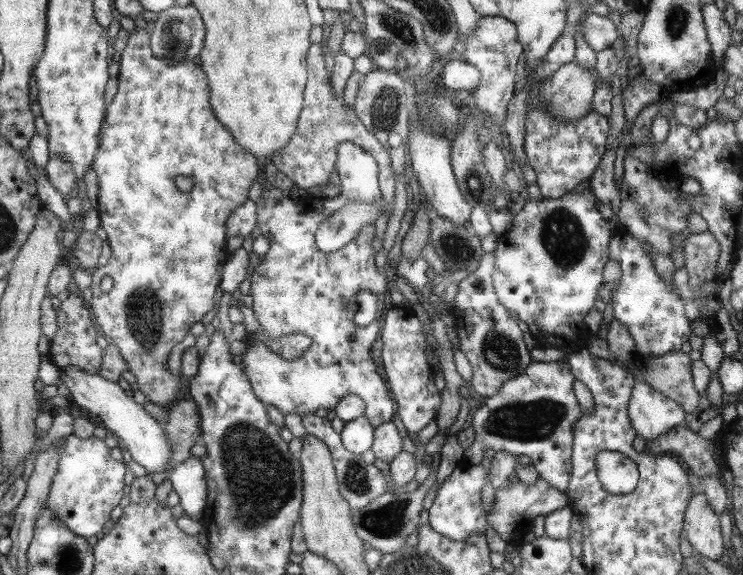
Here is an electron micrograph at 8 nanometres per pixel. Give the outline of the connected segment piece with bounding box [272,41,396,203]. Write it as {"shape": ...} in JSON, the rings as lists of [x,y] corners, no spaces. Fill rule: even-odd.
{"shape":[[[324,42],[310,46],[308,52],[310,59],[310,88],[308,98],[306,98],[304,111],[299,119],[299,126],[291,142],[284,149],[274,154],[272,158],[274,166],[278,171],[284,173],[294,186],[301,189],[309,189],[315,185],[326,185],[329,178],[337,170],[338,144],[340,142],[350,142],[360,146],[368,152],[379,164],[379,187],[383,194],[383,202],[393,203],[395,196],[395,173],[391,168],[391,157],[386,148],[382,146],[372,132],[364,127],[353,110],[349,110],[347,102],[340,94],[334,91],[332,85],[332,66],[328,66],[328,48],[324,47]]]}

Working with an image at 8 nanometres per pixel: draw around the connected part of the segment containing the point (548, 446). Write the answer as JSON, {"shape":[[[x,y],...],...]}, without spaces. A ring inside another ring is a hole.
{"shape":[[[530,362],[526,372],[504,382],[503,389],[496,396],[488,397],[477,407],[472,418],[474,442],[463,452],[463,462],[472,466],[480,465],[489,448],[494,451],[516,454],[517,457],[520,454],[526,454],[526,456],[530,456],[530,466],[538,471],[540,478],[558,490],[568,491],[574,468],[572,453],[575,444],[575,424],[583,414],[583,408],[575,396],[575,382],[575,375],[572,374],[571,366],[567,362]]]}

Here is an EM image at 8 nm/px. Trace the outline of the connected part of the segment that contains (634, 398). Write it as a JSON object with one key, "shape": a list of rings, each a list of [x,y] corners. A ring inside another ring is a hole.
{"shape":[[[641,379],[641,382],[635,384],[631,395],[630,417],[632,426],[638,431],[637,436],[646,439],[646,442],[678,425],[684,425],[686,415],[686,410],[678,402],[653,390],[646,381]]]}

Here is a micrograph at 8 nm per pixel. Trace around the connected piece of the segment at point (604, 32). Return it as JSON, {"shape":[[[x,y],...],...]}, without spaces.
{"shape":[[[595,13],[586,14],[582,18],[582,35],[584,41],[592,46],[596,52],[611,48],[616,42],[618,30],[610,17],[601,16]]]}

